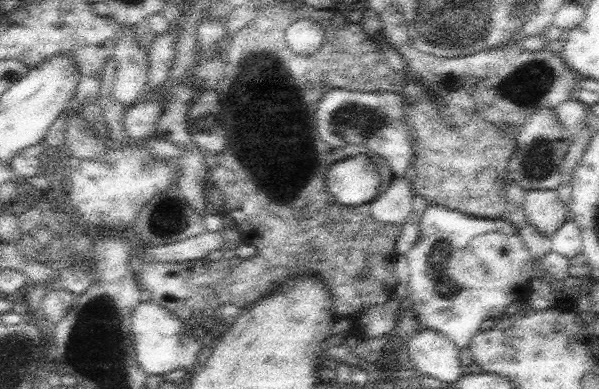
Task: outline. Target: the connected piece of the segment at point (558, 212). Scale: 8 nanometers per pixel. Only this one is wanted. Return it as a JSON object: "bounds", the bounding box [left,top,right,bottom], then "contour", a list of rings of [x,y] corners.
{"bounds":[522,189,570,237],"contour":[[[559,189],[532,190],[526,193],[522,209],[526,211],[529,221],[545,237],[551,237],[570,217],[570,209],[563,201],[562,191]]]}

